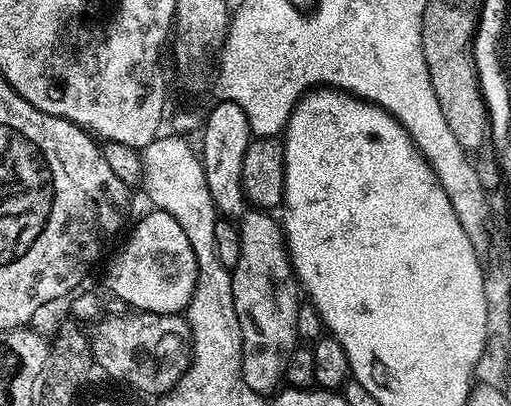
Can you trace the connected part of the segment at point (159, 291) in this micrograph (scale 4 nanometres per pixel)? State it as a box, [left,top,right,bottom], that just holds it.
[107,211,197,314]

